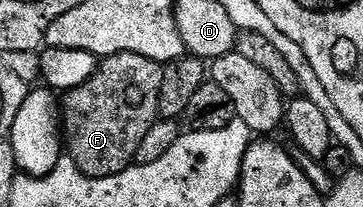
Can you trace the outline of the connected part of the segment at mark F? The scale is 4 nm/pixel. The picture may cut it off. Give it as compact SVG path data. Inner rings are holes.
M121 52L105 57L99 63L94 76L84 86L76 86L61 97L61 131L64 133L64 148L85 176L108 178L120 174L134 164L136 150L144 142L148 130L159 120L158 99L164 82L164 67L144 54Z

